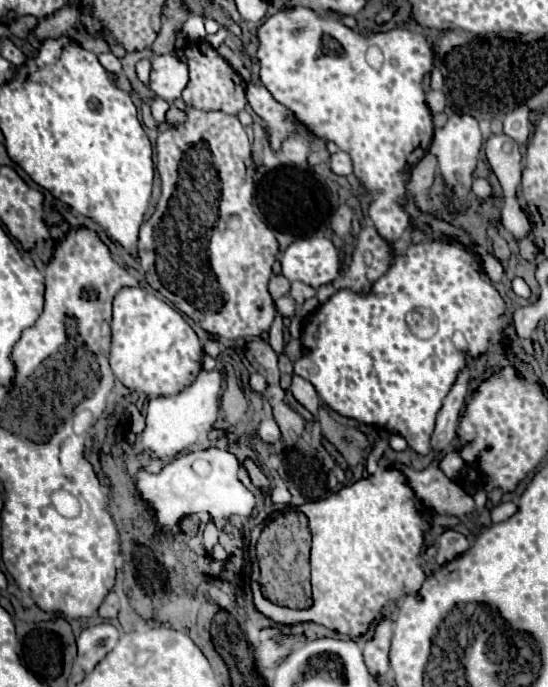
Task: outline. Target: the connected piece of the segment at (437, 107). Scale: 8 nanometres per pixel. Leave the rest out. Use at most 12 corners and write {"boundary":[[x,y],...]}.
{"boundary":[[431,90],[425,100],[433,114],[443,112],[447,98]]}

